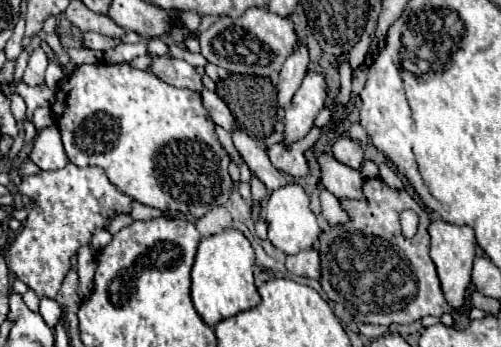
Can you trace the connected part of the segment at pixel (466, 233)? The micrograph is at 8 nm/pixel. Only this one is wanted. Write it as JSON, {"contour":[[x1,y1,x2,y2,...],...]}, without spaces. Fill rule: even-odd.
{"contour":[[434,220,428,228,430,238,432,238,432,248,430,248,430,258,436,266,440,284,442,284,442,292,446,296,448,302,448,312,440,318,442,324,452,326,454,324,454,314,462,307,465,301,466,286,470,284,470,270,472,270,472,260,476,256,476,248,474,248,474,230,468,226,454,226,442,220]]}

